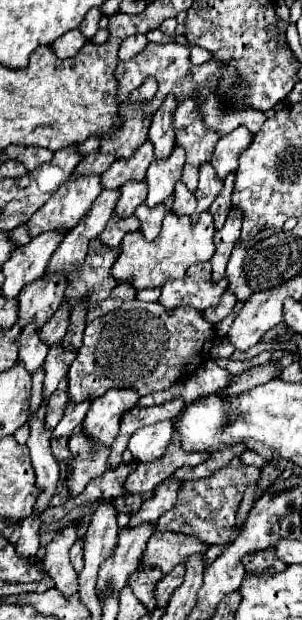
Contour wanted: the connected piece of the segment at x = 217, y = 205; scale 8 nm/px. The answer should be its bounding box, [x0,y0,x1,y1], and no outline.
[209,173,235,229]

